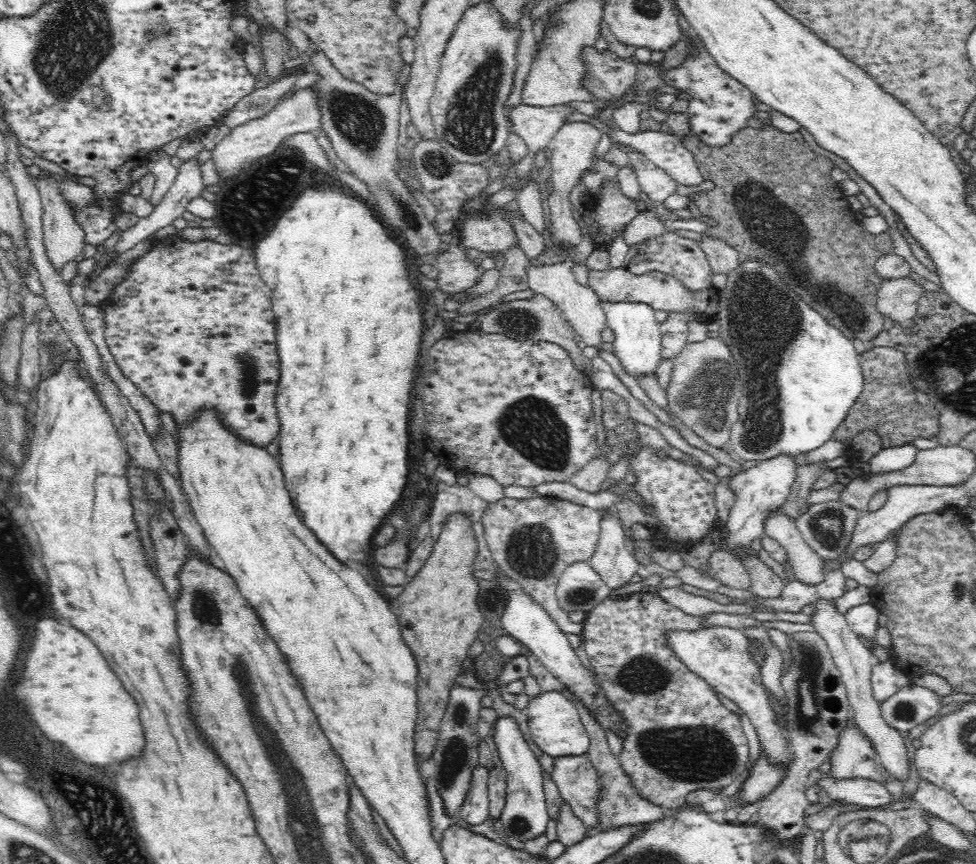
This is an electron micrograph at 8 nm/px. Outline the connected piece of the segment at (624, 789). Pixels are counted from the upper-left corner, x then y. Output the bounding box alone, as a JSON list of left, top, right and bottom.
[563,692,659,830]

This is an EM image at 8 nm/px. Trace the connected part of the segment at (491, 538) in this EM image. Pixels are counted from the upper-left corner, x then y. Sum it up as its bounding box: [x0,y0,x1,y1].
[481,495,597,633]

